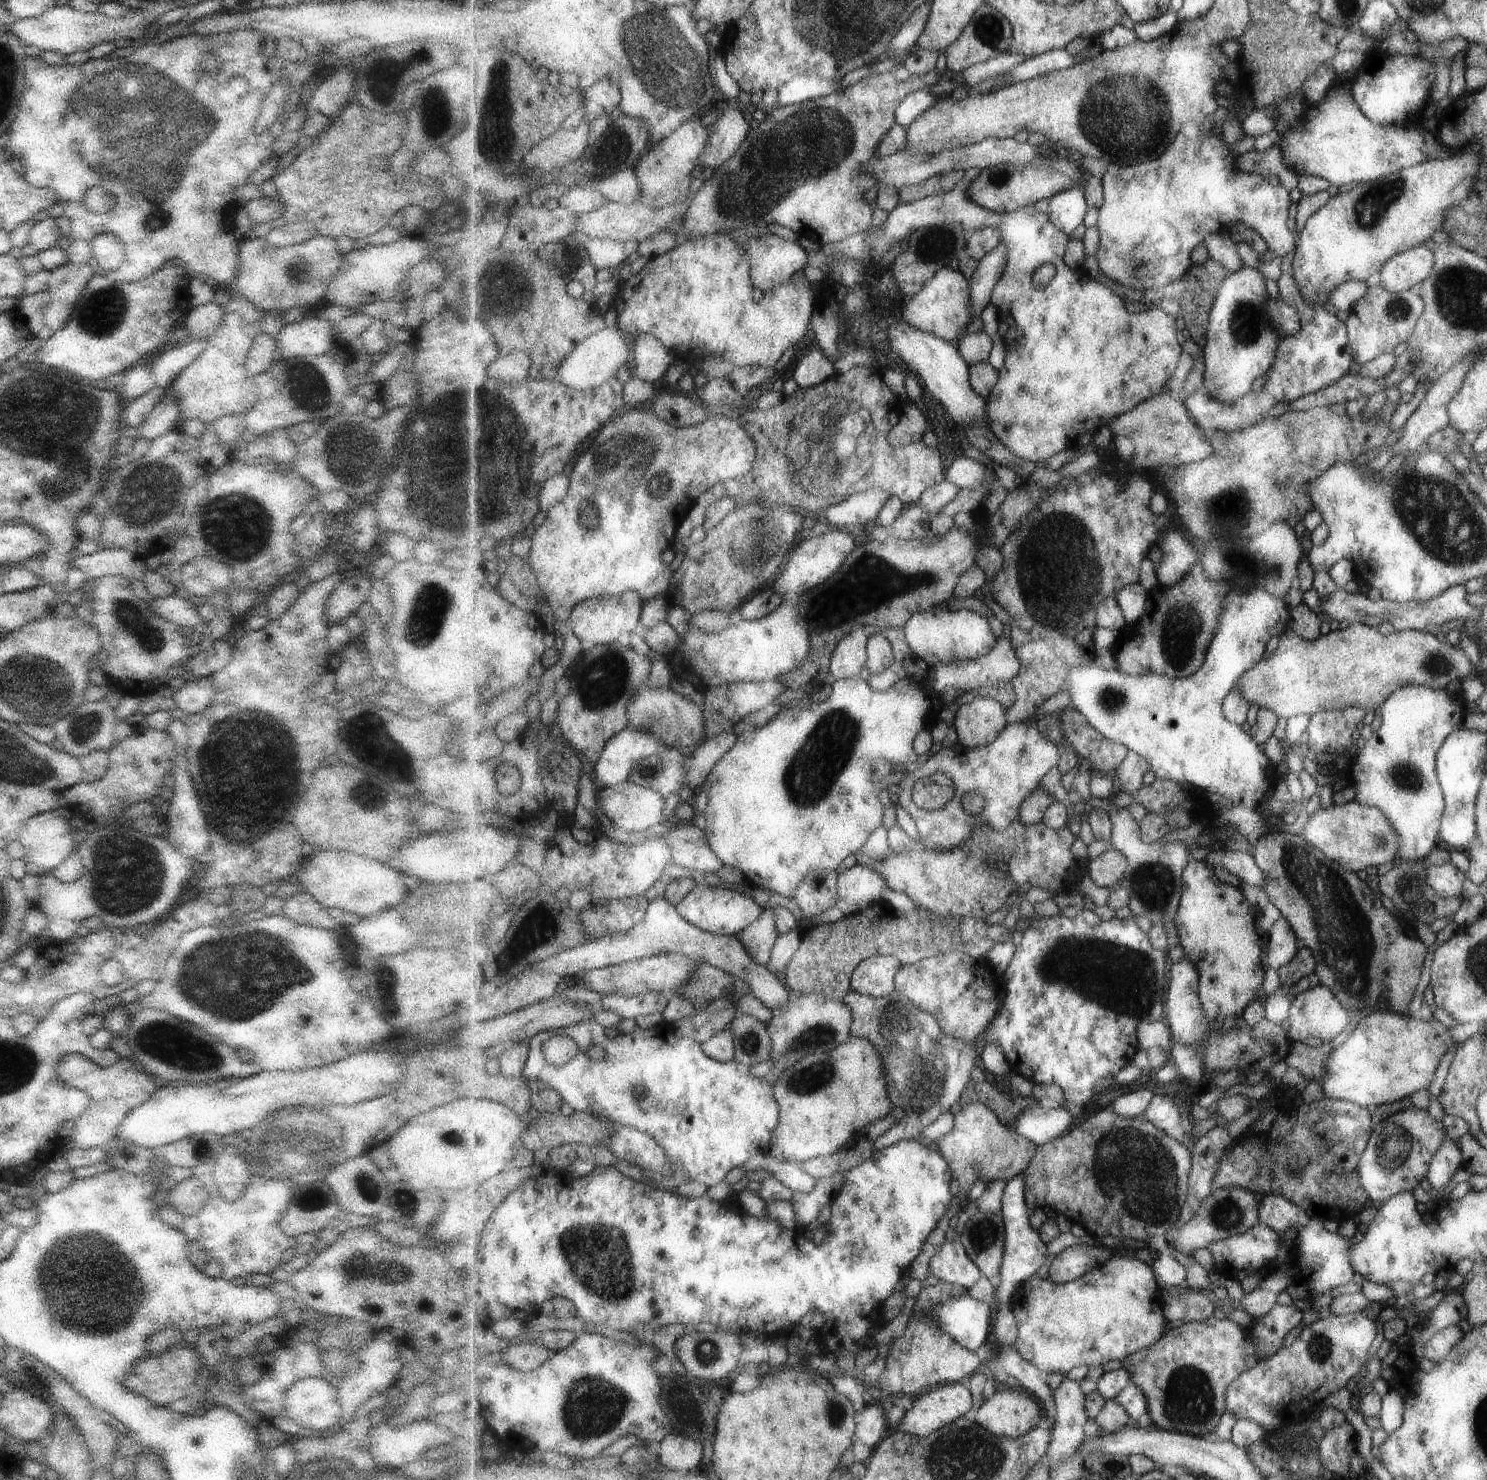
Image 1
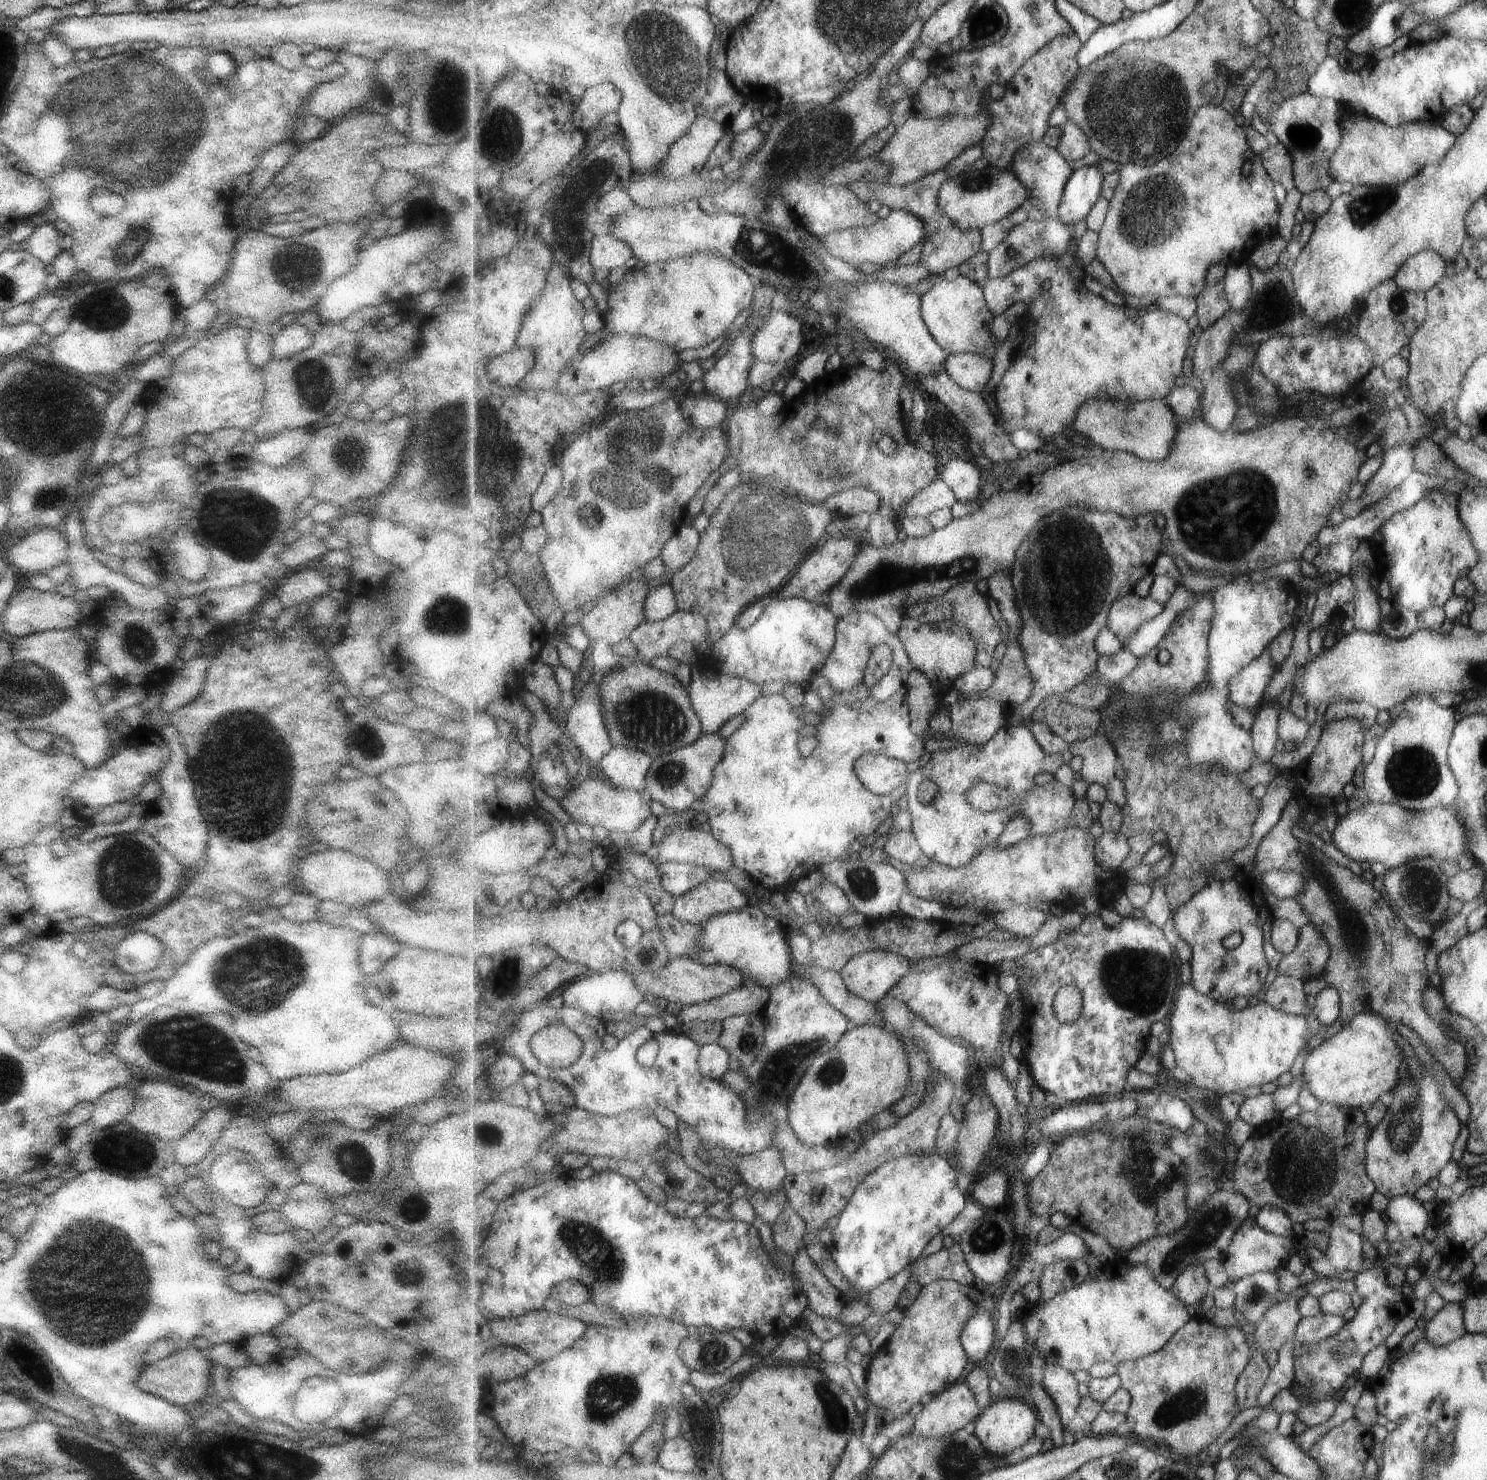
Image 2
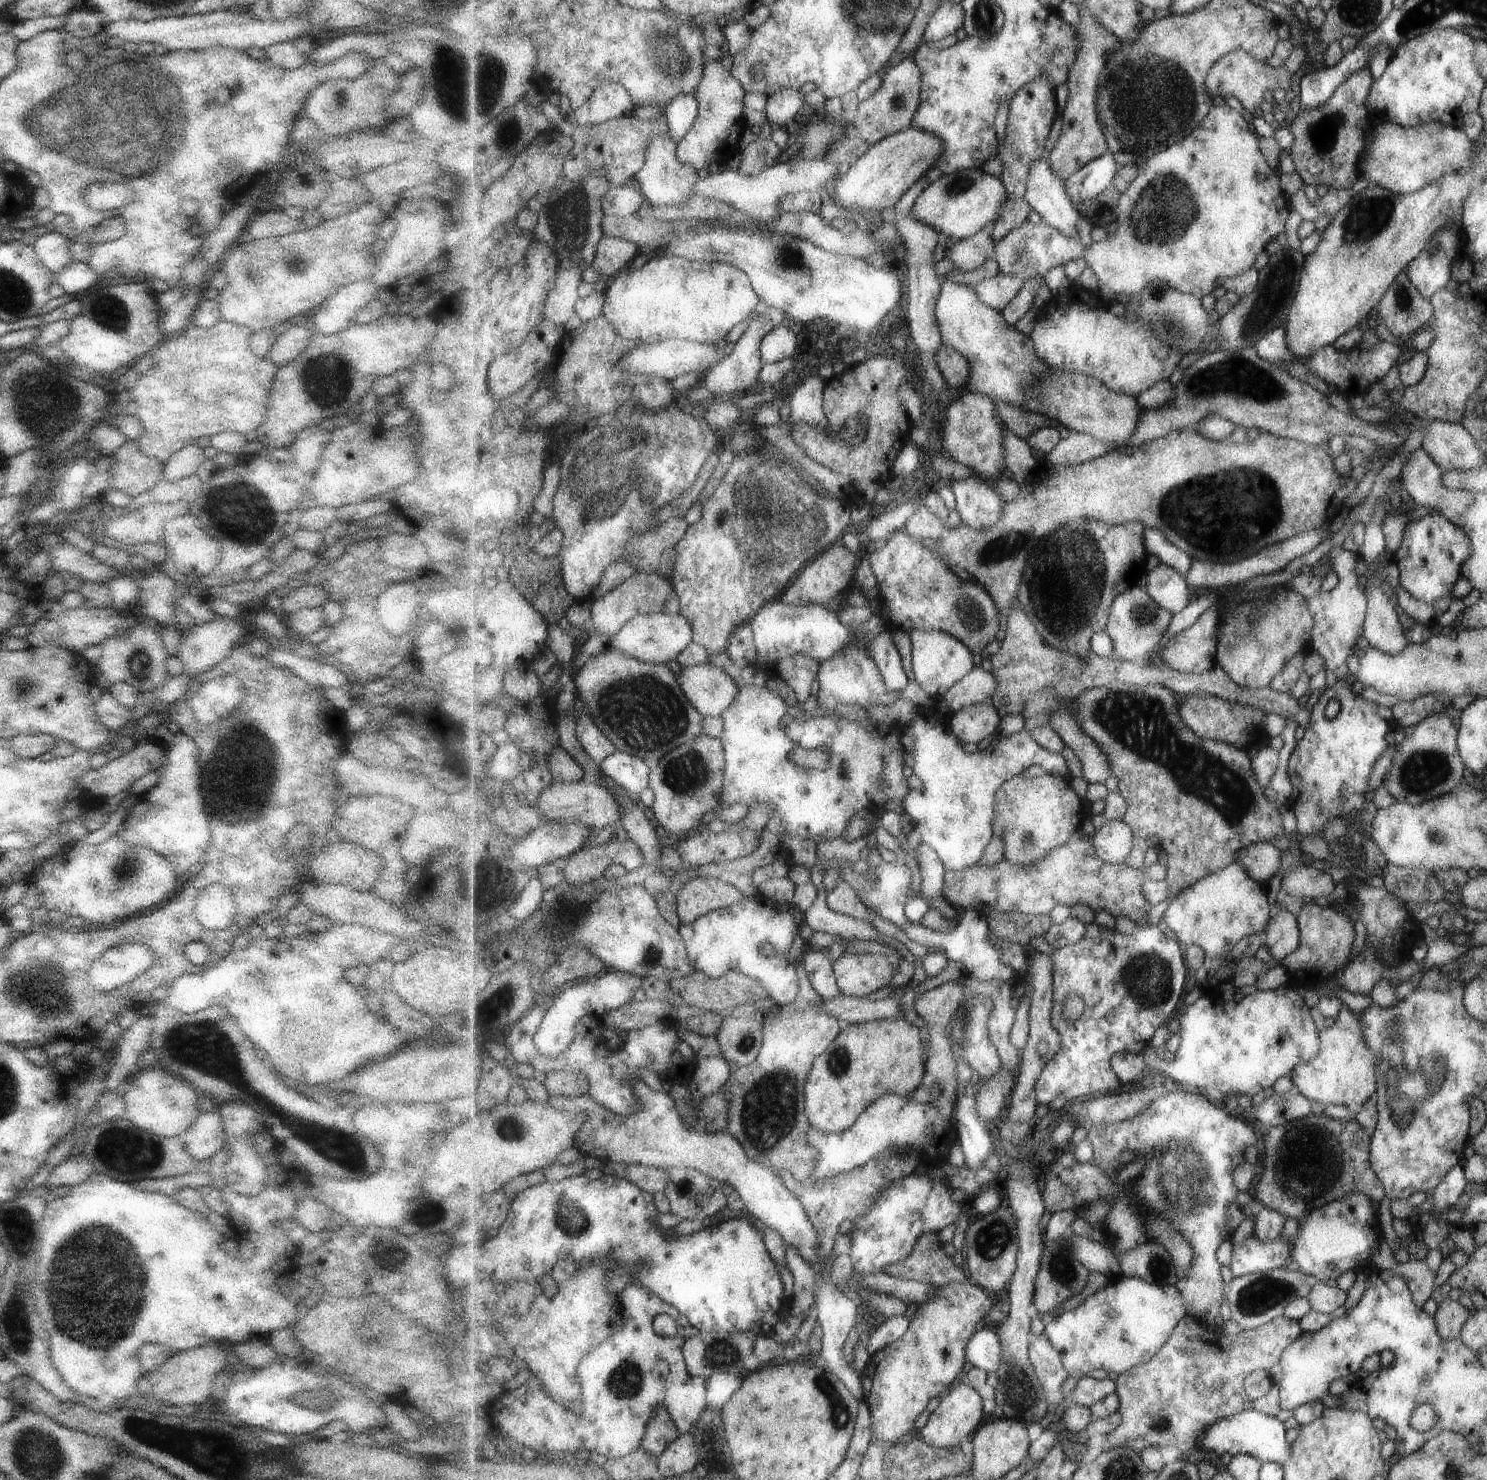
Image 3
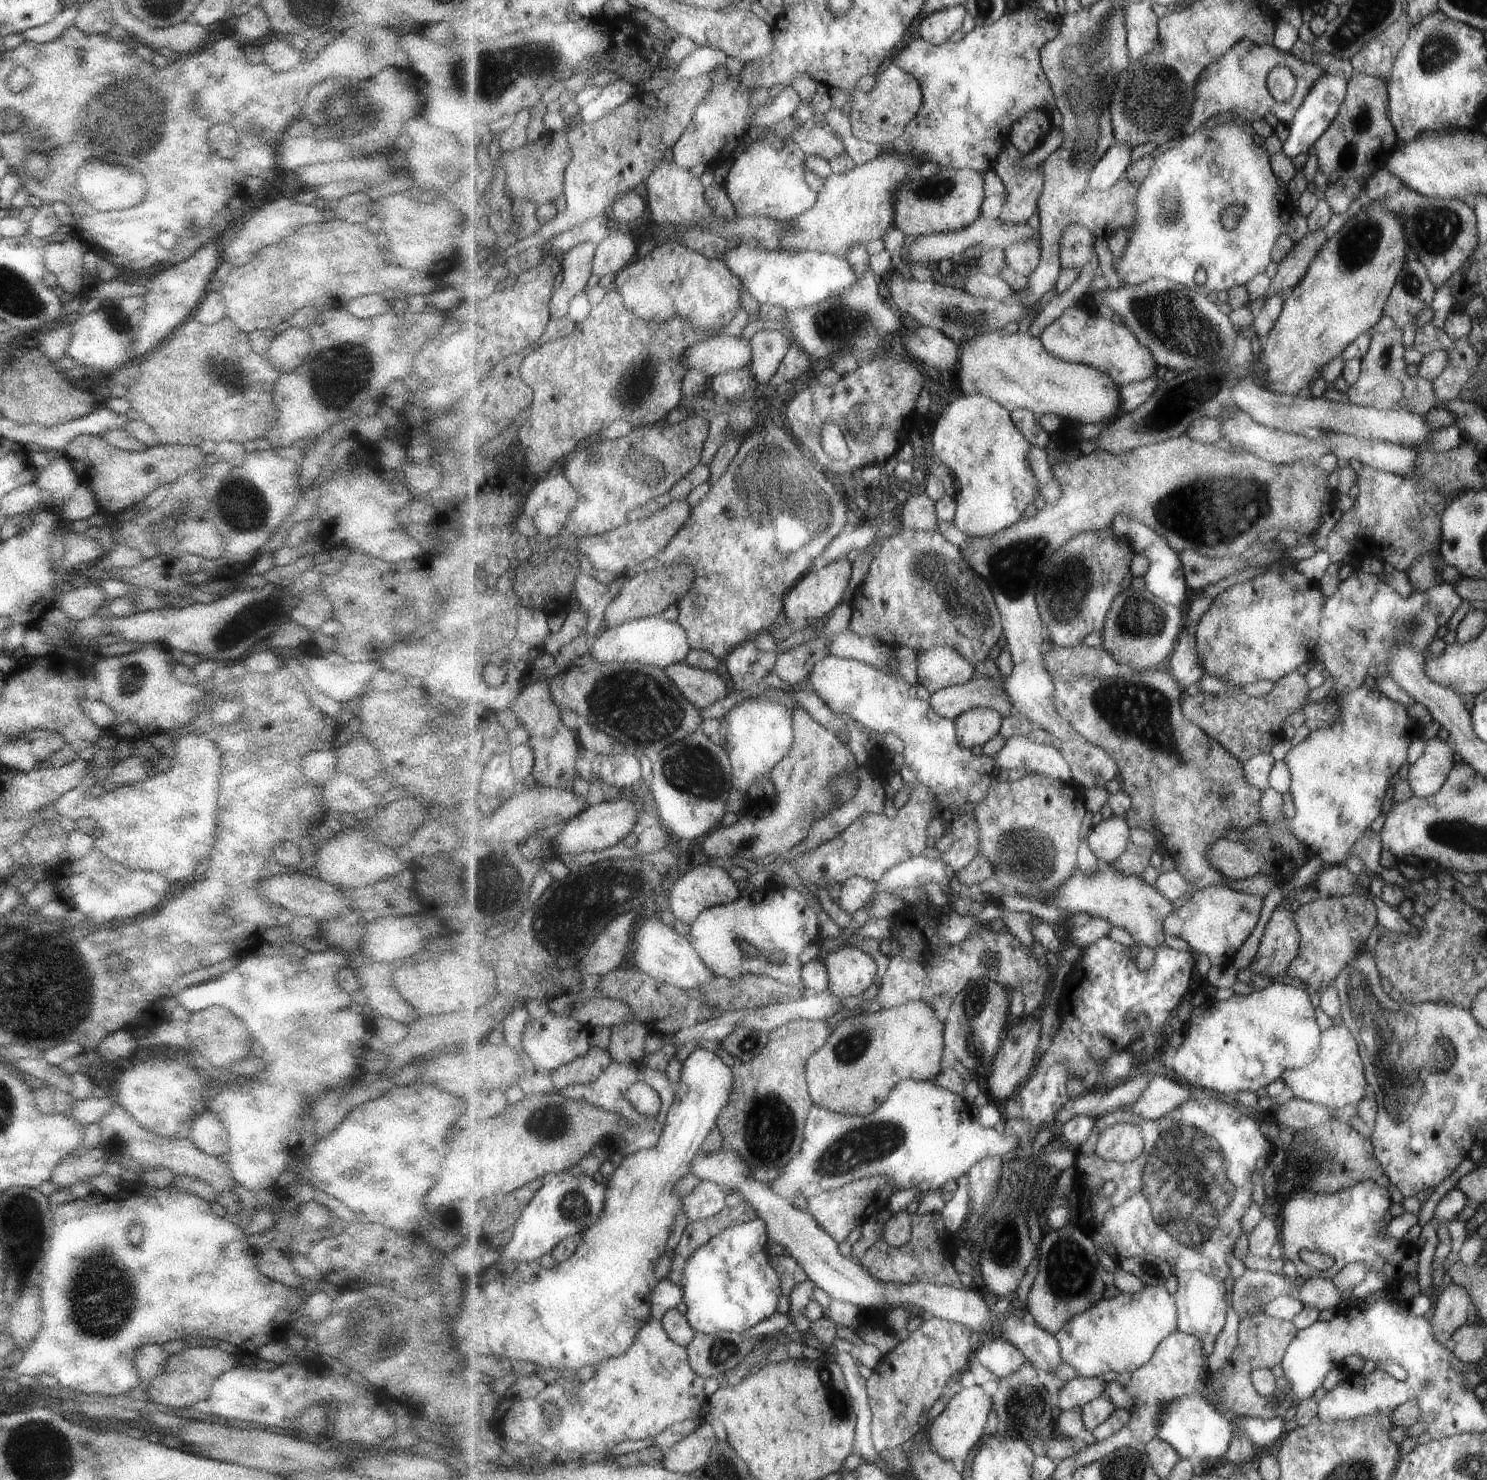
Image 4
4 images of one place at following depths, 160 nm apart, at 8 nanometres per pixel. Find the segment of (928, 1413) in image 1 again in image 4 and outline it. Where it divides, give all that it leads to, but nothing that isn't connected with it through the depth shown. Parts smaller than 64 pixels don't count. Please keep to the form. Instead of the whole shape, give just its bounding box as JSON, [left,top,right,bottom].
[927,1385,994,1459]

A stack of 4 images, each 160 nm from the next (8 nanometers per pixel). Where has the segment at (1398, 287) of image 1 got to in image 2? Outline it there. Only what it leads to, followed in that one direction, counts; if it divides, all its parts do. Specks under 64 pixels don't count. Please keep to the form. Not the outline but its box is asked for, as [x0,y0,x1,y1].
[1392,249,1445,294]

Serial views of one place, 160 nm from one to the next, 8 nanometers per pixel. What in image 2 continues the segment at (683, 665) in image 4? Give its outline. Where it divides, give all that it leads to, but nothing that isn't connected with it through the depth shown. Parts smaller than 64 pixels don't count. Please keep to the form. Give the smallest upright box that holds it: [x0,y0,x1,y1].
[688,662,763,733]

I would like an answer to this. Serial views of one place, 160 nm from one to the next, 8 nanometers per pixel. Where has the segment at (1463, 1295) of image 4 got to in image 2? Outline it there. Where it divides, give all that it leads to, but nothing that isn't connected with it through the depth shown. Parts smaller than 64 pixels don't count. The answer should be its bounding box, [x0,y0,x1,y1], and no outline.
[1423,1303,1464,1347]

